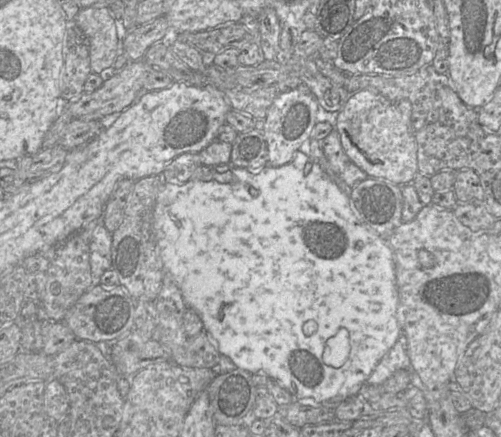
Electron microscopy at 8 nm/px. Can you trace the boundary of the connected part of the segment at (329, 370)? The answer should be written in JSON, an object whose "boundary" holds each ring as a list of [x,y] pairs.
{"boundary":[[[300,150],[289,163],[278,167],[267,165],[257,174],[230,163],[202,164],[183,184],[162,182],[153,209],[153,233],[159,256],[165,273],[180,289],[186,305],[198,313],[204,331],[214,340],[218,352],[230,358],[236,368],[251,374],[261,373],[276,380],[301,404],[322,406],[355,396],[376,365],[401,337],[401,326],[398,321],[399,293],[393,250],[386,238],[376,234],[360,219],[344,186]]]}

